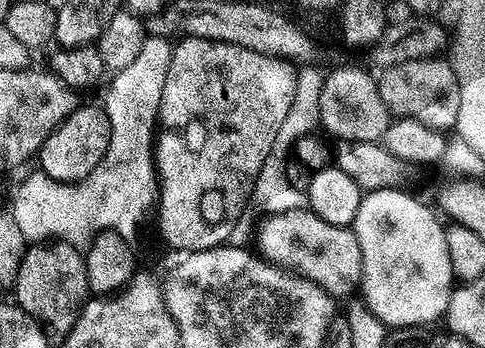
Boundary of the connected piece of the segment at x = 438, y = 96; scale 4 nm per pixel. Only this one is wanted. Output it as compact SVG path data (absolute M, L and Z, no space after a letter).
M439 57L420 59L419 61L403 61L403 65L384 68L380 73L382 75L379 75L376 80L377 87L390 116L420 121L422 125L427 125L436 131L448 132L450 129L456 128L459 117L459 81L453 72L452 62L444 61Z

